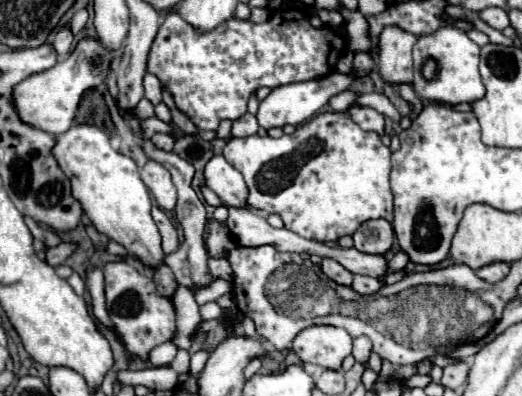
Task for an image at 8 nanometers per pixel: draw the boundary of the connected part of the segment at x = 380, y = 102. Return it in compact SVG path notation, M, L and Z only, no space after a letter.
M370 93L370 95L360 95L356 103L358 103L358 105L368 105L368 107L372 107L372 109L380 111L382 115L390 117L392 121L400 121L400 119L402 119L402 117L400 117L400 113L396 111L396 107L394 107L394 105L392 105L392 103L388 101L388 97L380 95L380 93Z

